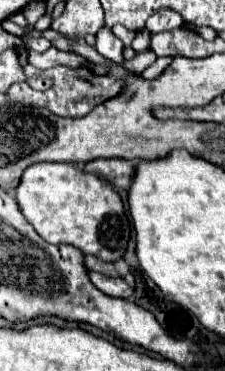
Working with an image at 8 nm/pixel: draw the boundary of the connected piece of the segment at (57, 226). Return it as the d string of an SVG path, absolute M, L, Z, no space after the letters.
M66 162L32 164L16 188L16 202L24 218L50 244L70 244L106 262L114 262L126 252L130 222L122 198L96 174L78 170Z

